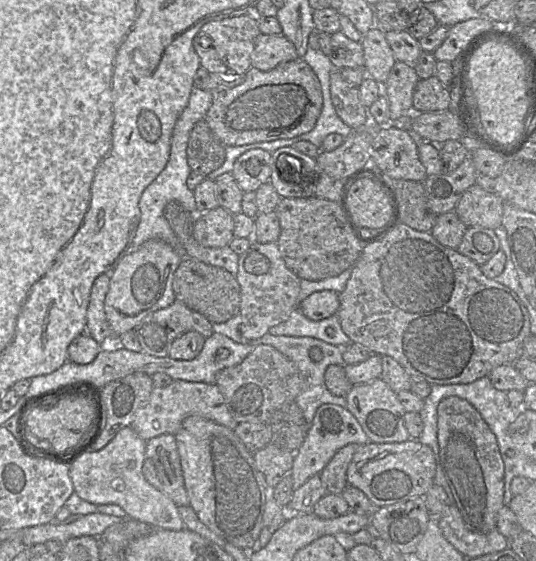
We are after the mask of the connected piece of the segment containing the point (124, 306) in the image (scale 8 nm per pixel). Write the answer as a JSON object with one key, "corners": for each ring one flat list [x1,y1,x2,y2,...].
{"corners":[[152,239,125,255,110,274,104,311,114,335,133,330,147,315,170,306,175,301,172,287,174,272,183,255,169,244]]}

